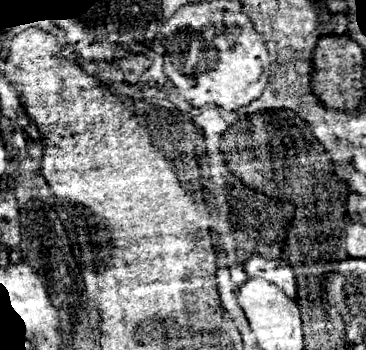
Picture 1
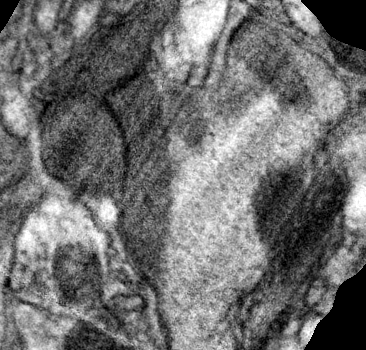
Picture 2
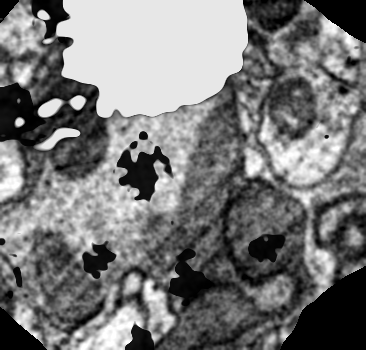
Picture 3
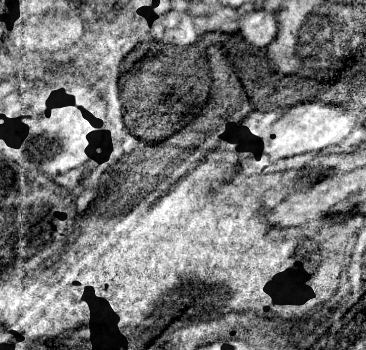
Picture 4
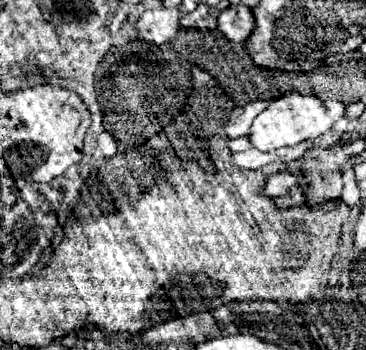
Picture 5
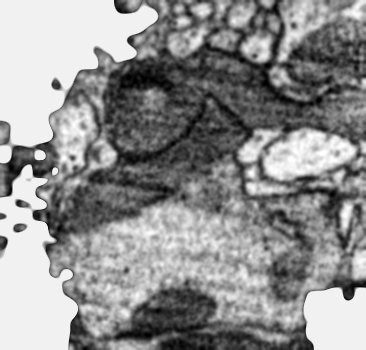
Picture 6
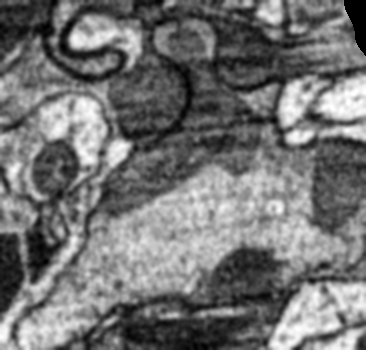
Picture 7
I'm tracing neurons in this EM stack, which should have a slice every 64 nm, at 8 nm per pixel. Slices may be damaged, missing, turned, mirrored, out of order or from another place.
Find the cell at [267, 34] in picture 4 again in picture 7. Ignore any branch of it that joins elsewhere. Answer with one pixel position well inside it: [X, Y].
[272, 12]

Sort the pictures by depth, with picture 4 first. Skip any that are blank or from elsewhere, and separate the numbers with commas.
4, 5, 6, 1, 2, 3, 7

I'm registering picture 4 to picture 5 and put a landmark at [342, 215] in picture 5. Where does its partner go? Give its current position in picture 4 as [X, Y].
[357, 224]

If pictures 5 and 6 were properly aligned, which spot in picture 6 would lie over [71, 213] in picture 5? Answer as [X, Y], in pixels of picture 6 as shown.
[66, 222]

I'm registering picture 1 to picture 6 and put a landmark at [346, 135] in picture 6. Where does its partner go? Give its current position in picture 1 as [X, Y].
[299, 346]

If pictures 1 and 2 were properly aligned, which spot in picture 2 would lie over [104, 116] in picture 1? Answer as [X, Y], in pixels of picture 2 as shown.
[185, 291]

